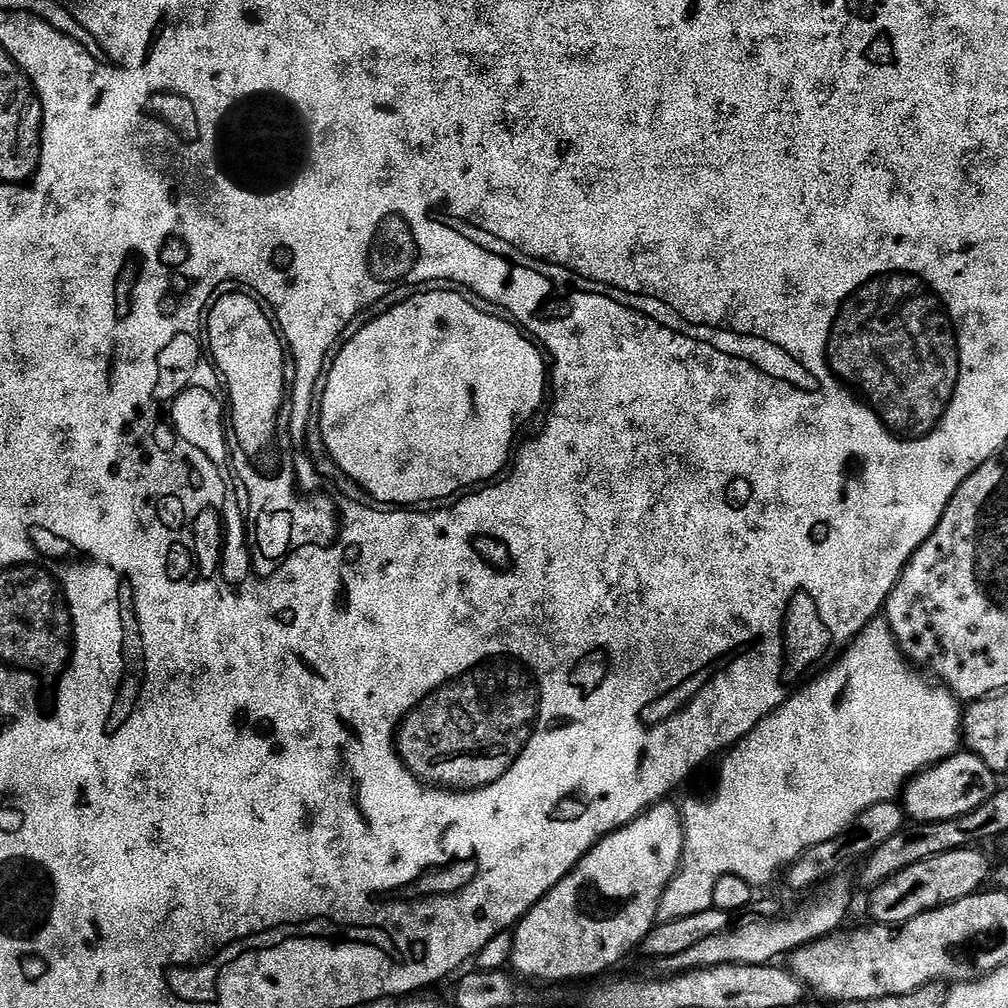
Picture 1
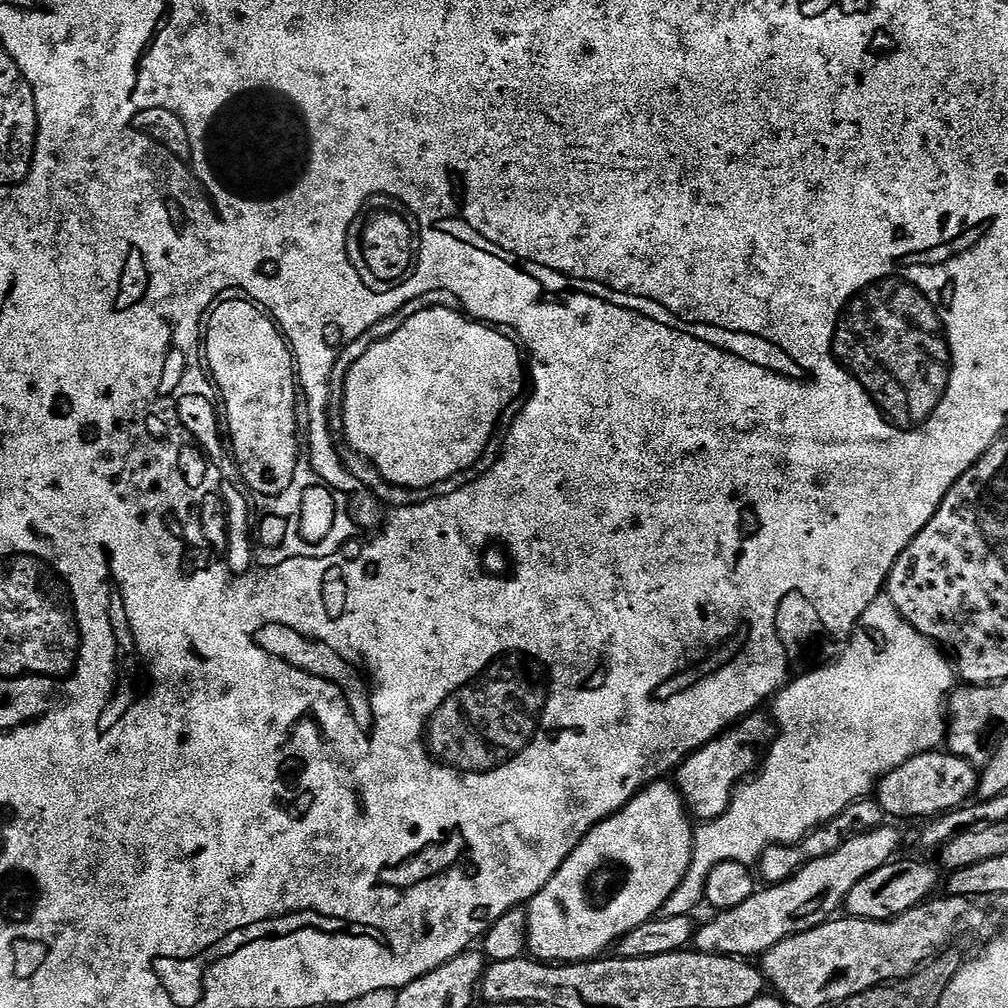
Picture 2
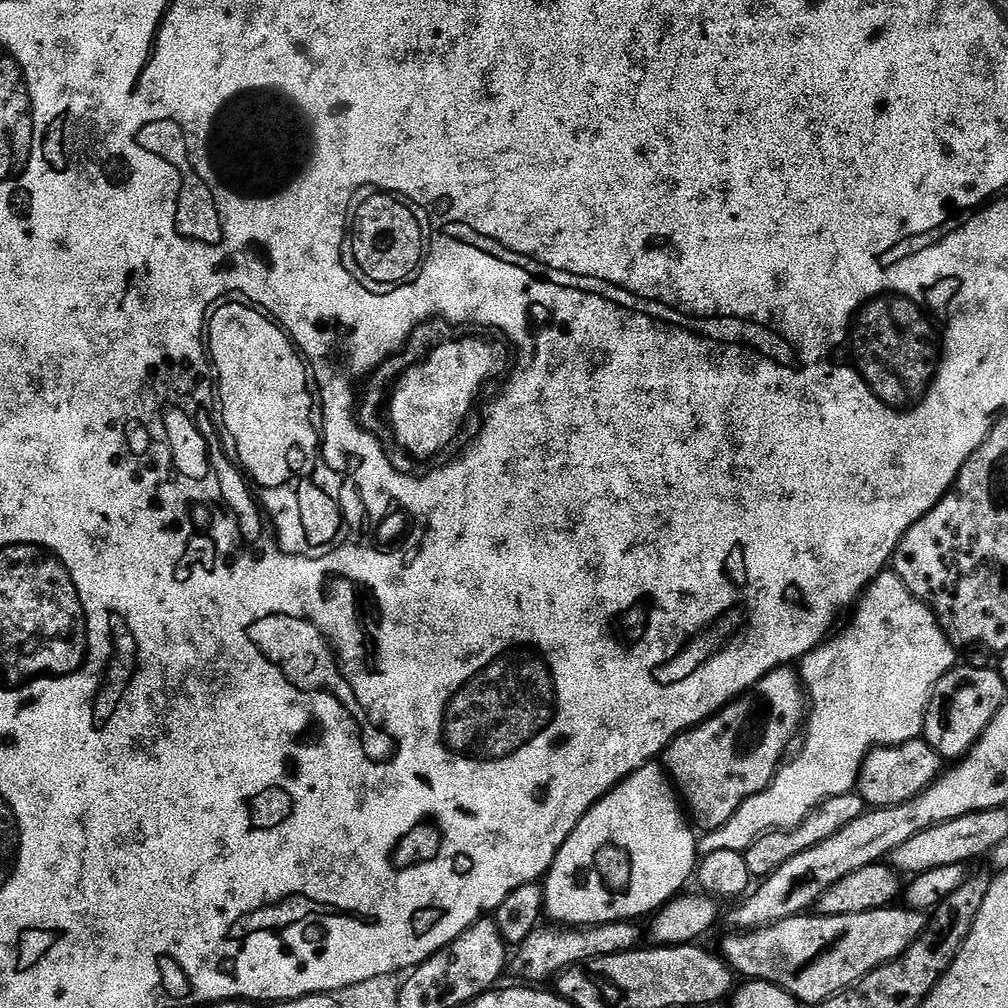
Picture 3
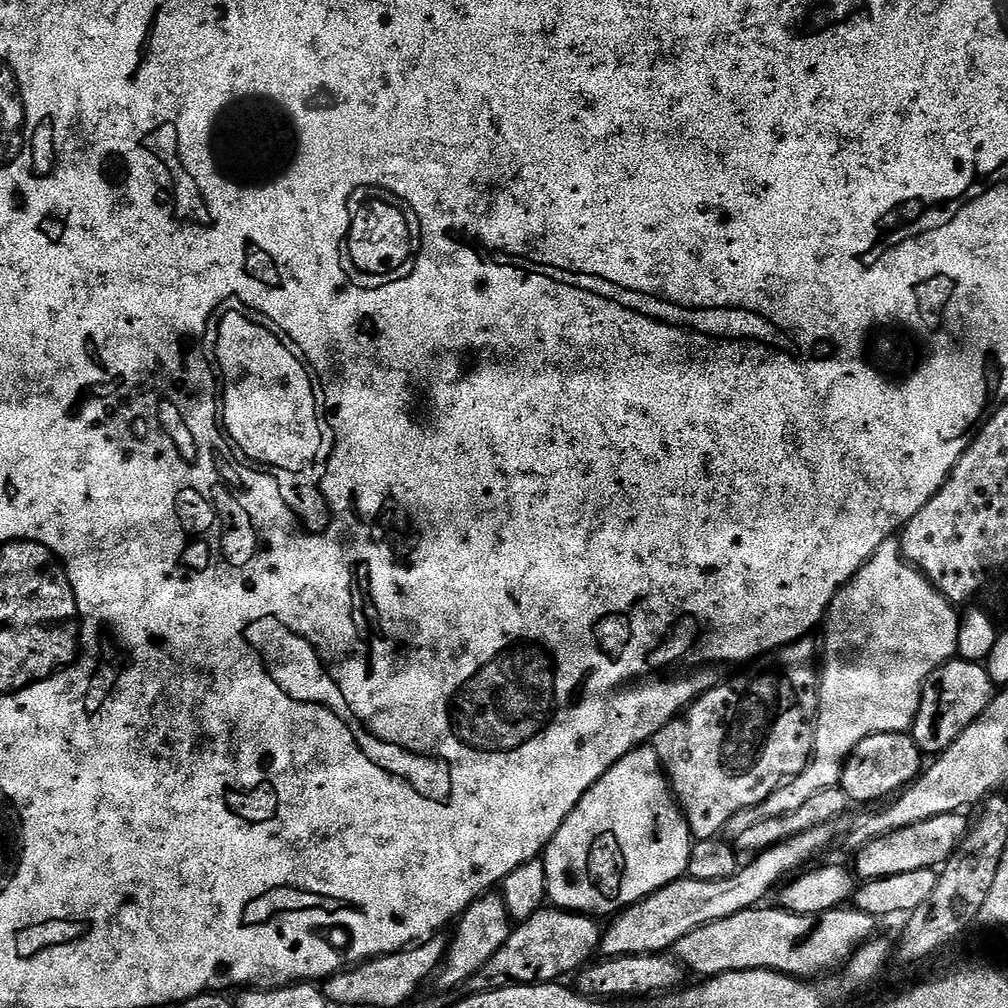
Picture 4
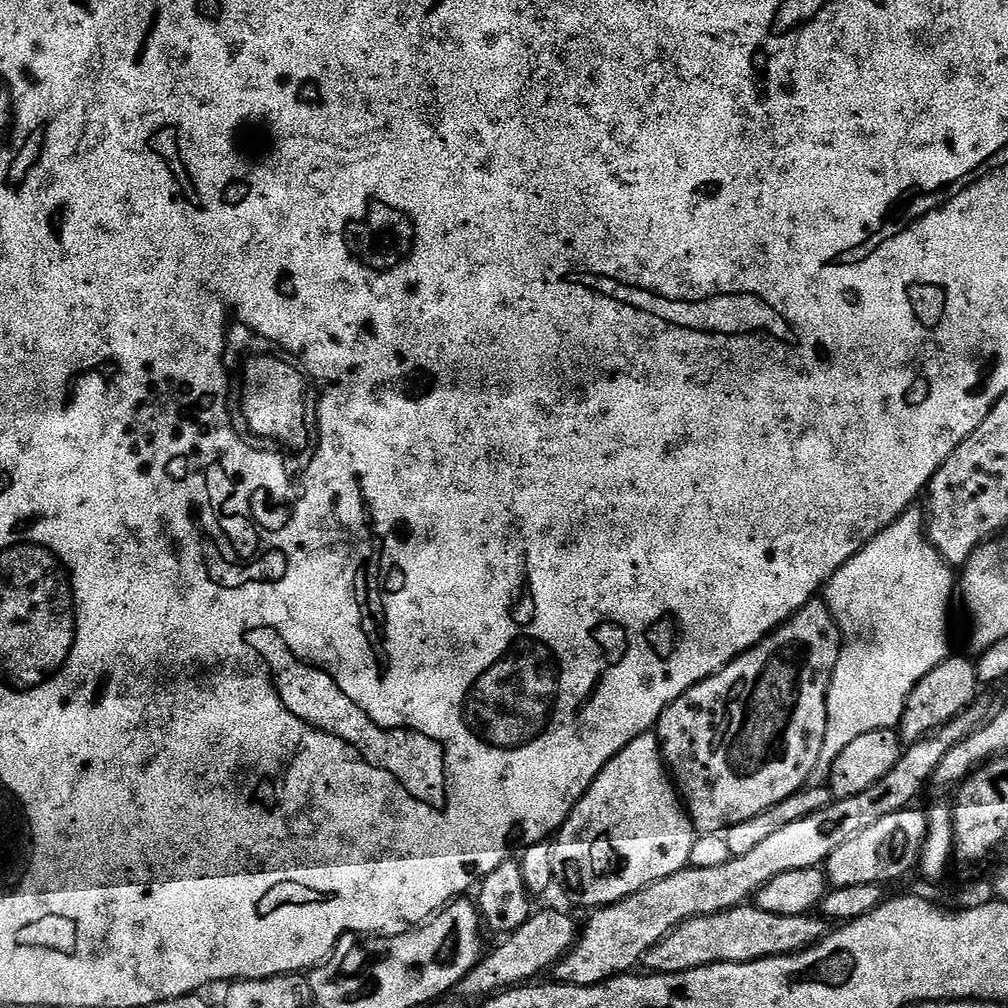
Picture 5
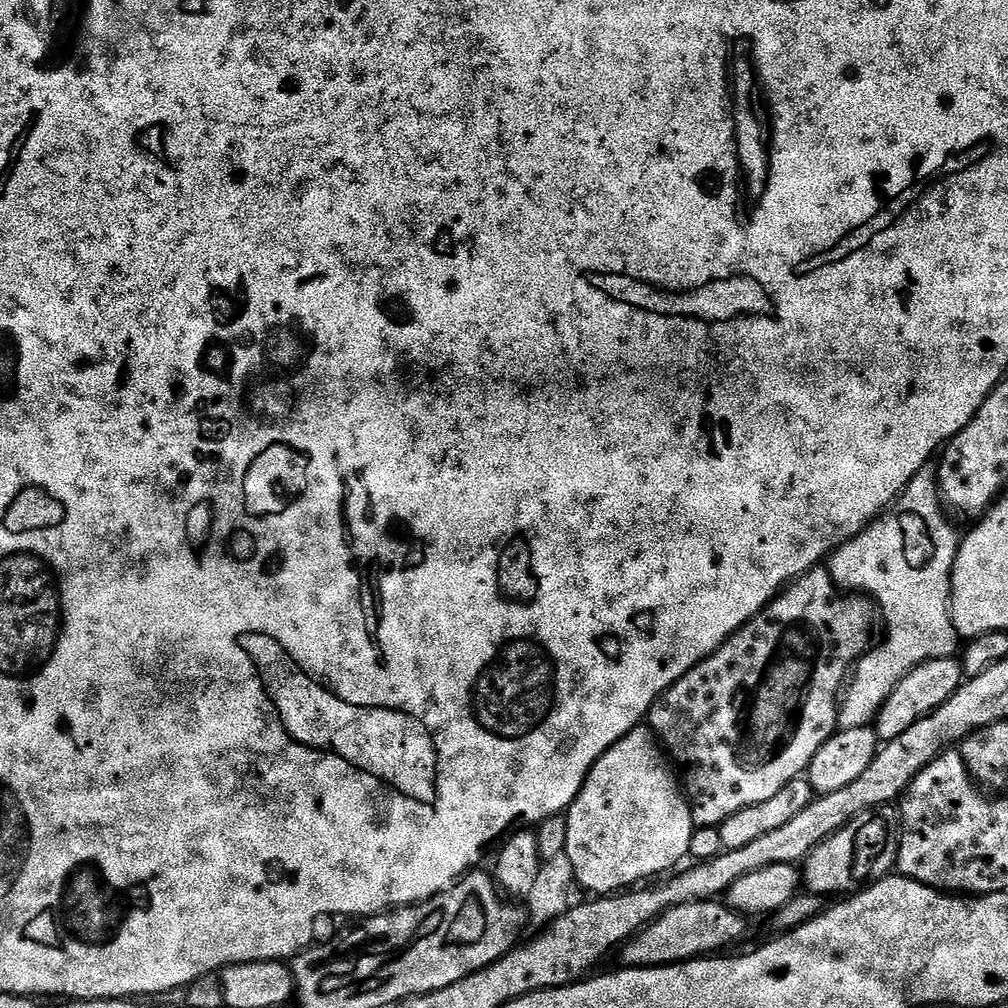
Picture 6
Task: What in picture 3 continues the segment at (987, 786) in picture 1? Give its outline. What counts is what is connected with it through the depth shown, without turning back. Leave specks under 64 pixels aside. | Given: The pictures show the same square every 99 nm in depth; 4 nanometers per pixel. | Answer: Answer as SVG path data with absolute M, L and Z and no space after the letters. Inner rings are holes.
M922 738L889 748L873 748L871 754L864 759L864 765L860 767L858 791L865 805L872 808L898 806L922 794L941 772L940 755Z

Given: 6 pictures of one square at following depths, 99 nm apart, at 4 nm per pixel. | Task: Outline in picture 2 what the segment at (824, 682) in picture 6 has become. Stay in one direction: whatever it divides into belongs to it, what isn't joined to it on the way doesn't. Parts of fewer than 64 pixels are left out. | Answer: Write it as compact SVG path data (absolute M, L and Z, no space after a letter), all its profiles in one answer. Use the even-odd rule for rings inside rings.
M753 714L737 720L720 736L715 736L706 746L690 754L674 773L675 783L691 815L697 821L716 820L732 801L732 793L743 781L757 771L762 753L774 739L774 724L767 715Z

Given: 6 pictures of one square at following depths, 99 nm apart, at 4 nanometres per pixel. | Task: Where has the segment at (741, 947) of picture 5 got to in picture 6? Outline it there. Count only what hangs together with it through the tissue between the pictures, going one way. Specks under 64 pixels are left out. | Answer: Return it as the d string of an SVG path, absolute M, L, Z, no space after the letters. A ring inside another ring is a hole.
M719 899L686 902L666 910L657 920L631 936L619 949L623 967L657 968L667 964L681 964L687 960L699 960L701 956L723 953L736 944L748 932L749 921L727 903Z

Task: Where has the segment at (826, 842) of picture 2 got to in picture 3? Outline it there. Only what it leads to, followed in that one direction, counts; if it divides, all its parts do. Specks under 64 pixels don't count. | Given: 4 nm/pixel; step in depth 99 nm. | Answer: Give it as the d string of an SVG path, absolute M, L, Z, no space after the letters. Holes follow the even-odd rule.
M853 790L846 794L826 798L826 802L819 804L798 826L779 828L773 832L762 834L743 852L750 876L763 878L774 874L774 870L778 870L778 866L790 862L790 858L802 854L802 850L810 850L810 846L818 846L818 842L826 842L826 838L834 838L834 834L838 834L838 830L850 826L850 822L854 822L854 818L858 818L865 811L866 805L863 798L859 791Z

